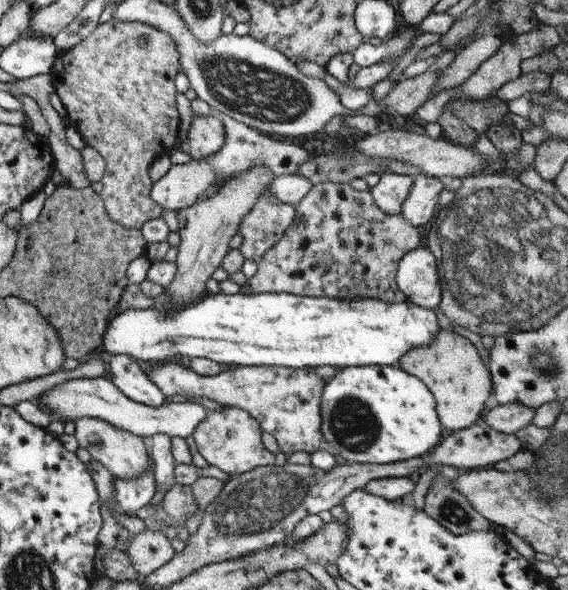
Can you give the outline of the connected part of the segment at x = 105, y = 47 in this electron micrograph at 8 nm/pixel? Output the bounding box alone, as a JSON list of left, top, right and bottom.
[49,18,181,229]

